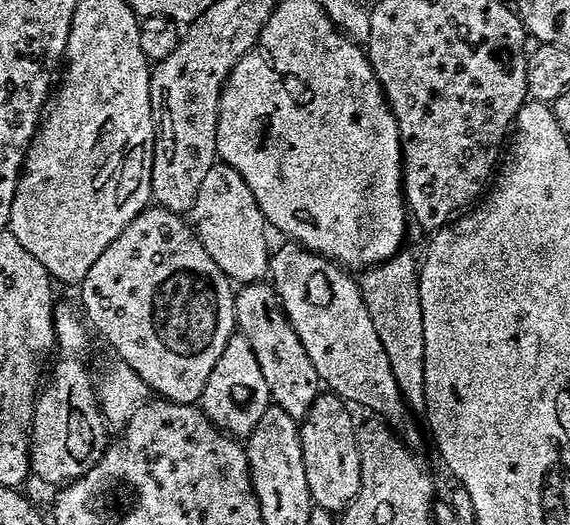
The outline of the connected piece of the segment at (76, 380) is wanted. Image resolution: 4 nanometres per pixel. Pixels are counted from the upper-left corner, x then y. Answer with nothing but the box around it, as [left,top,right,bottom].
[30,304,106,487]

